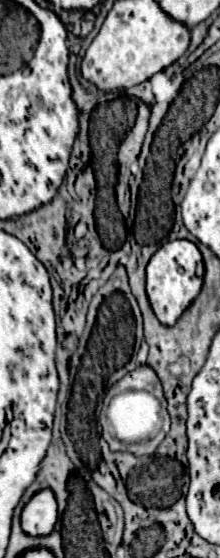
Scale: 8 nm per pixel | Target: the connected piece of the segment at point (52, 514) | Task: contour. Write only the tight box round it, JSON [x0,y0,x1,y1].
[21,488,57,536]

